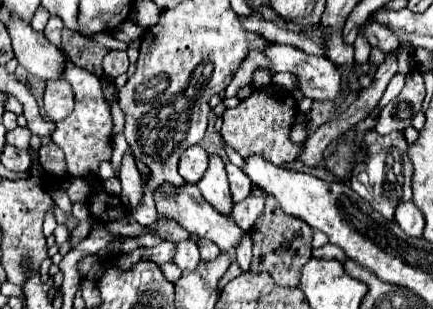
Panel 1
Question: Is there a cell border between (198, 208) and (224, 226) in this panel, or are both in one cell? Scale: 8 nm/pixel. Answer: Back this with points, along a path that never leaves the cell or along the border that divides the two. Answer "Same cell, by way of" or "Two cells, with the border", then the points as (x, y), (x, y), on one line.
Same cell, by way of (210, 217)

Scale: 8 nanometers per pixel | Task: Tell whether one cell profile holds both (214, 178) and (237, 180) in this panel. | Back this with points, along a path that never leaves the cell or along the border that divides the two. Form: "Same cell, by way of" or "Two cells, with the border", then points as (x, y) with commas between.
Two cells, with the border (222, 158), (223, 163), (225, 164), (225, 171), (227, 174), (227, 179), (229, 180), (231, 195), (234, 203)

